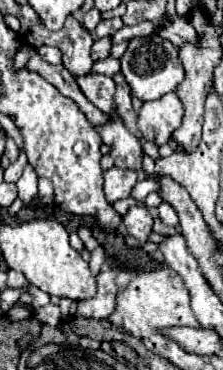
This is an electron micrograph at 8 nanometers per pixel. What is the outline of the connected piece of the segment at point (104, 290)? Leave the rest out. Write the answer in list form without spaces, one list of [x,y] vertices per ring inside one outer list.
[[[105,268],[97,276],[97,294],[91,300],[79,302],[77,314],[83,318],[95,318],[103,320],[115,310],[115,296],[117,296],[117,286],[115,286],[115,270]]]

